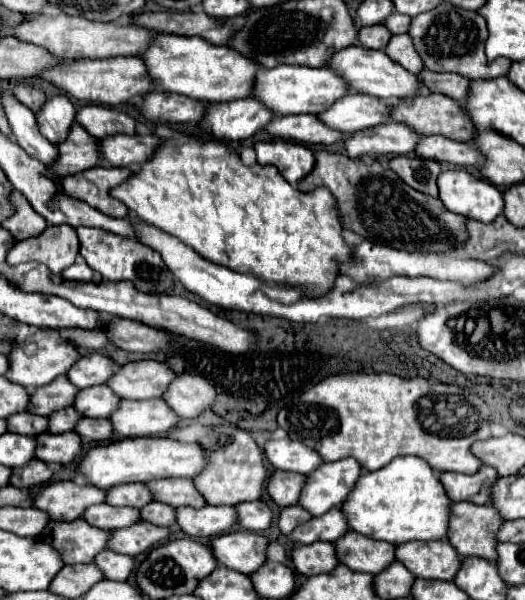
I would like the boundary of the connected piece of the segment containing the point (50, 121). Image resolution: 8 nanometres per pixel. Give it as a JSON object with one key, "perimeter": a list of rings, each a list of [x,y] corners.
{"perimeter":[[[58,95],[58,97],[52,97],[44,103],[44,107],[36,115],[36,119],[38,119],[40,133],[50,143],[58,145],[58,143],[66,141],[70,127],[74,125],[74,119],[76,119],[76,109],[68,97]]]}

